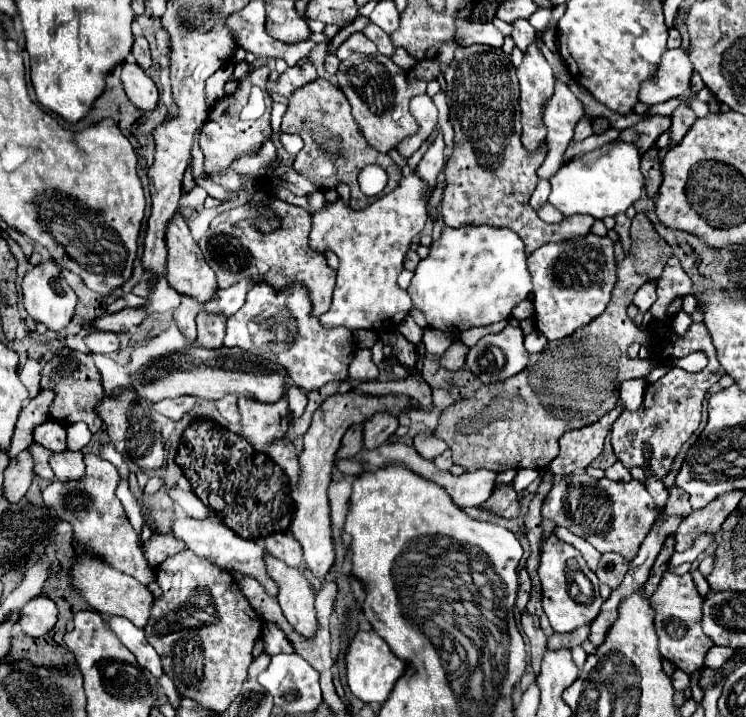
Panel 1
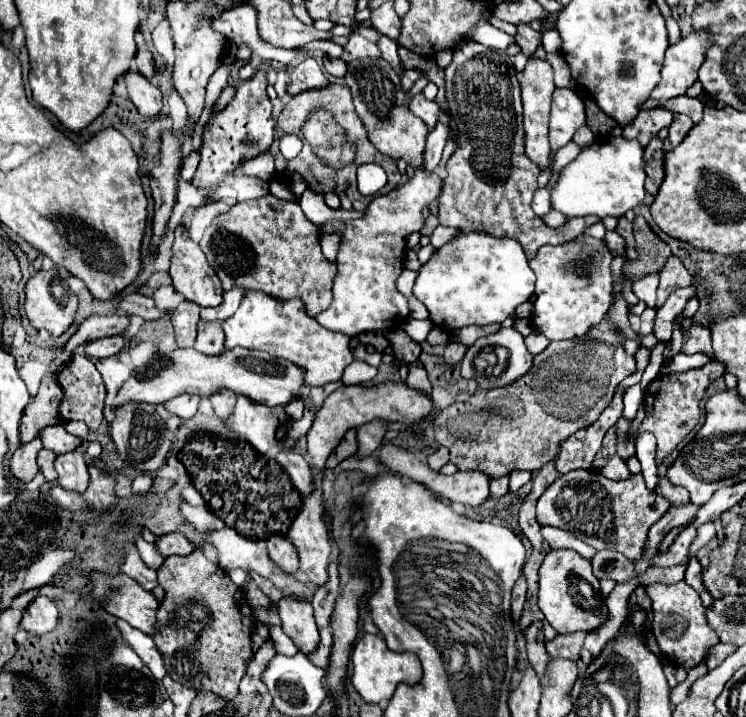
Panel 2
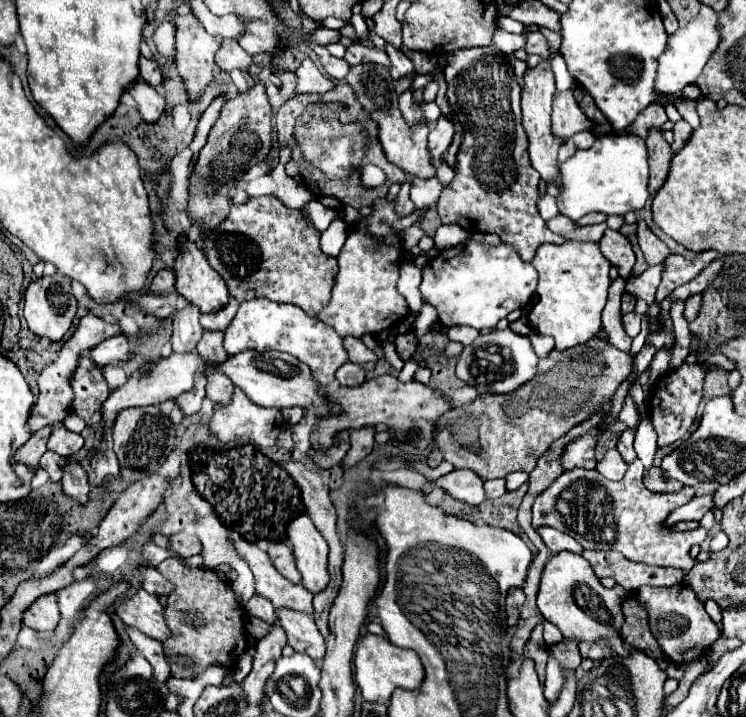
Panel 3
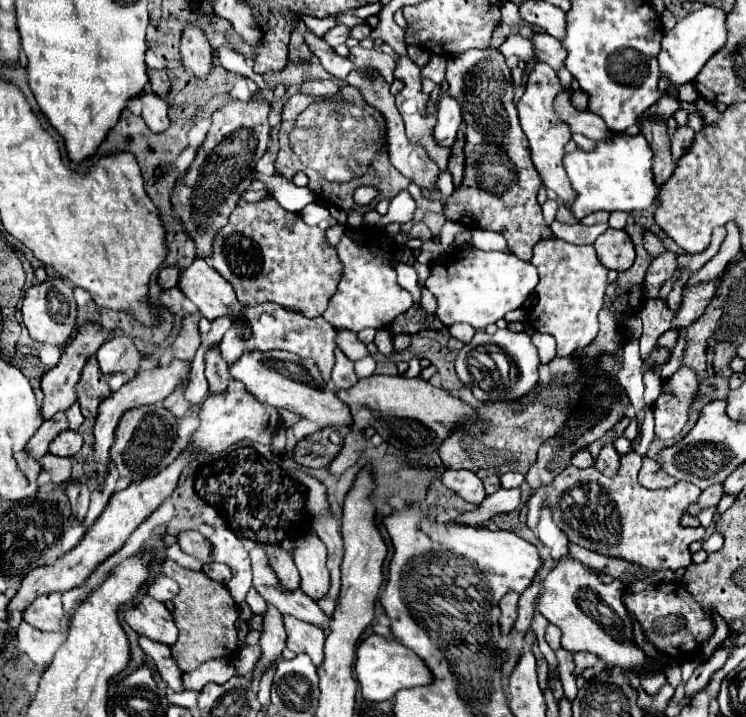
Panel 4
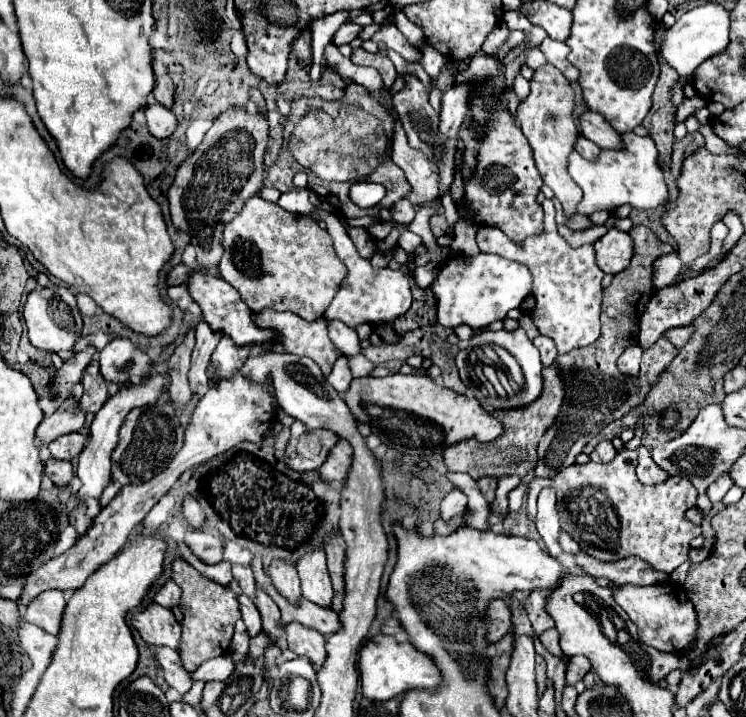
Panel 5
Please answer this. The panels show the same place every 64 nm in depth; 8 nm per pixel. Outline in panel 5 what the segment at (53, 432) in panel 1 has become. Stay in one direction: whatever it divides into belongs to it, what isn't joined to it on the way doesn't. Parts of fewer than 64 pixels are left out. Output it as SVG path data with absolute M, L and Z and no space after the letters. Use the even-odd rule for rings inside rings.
M72 432L72 434L64 434L56 438L54 442L50 442L48 450L58 460L72 460L82 452L84 446L86 446L86 438L78 432Z

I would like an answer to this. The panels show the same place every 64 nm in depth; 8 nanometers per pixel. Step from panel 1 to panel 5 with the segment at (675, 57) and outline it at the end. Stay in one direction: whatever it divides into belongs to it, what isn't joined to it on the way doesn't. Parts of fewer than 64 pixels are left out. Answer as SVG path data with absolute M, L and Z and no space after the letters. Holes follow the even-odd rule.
M708 2L704 6L698 6L690 12L686 12L672 28L666 30L666 36L664 36L664 42L662 42L662 48L660 48L660 56L664 58L664 62L668 66L672 66L678 72L680 78L690 78L694 74L694 70L704 60L726 50L728 26L730 26L728 12L720 4Z

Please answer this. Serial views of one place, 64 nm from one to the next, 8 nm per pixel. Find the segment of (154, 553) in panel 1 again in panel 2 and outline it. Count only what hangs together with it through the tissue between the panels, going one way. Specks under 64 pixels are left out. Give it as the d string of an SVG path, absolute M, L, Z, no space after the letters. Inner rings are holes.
M172 532L172 534L164 534L160 538L156 538L154 542L156 550L160 552L160 556L172 556L172 554L180 554L180 556L186 556L194 550L194 546L190 544L190 540L180 534L180 532Z

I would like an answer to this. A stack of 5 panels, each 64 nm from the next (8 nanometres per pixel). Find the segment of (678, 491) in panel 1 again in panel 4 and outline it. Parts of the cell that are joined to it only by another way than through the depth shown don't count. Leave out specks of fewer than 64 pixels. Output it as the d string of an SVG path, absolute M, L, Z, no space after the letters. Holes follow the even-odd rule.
M644 458L642 460L642 470L638 474L638 480L642 486L646 486L648 490L658 490L658 488L670 488L676 484L676 480L672 476L668 476L666 472L662 472L662 468L658 466L656 460Z

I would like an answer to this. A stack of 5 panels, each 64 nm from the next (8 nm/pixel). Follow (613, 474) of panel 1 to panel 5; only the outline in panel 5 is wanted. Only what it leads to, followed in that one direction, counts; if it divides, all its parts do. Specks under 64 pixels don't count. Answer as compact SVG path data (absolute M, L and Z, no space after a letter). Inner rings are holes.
M604 440L604 442L600 442L600 444L596 446L596 450L590 454L590 460L596 462L596 464L608 464L610 460L614 460L614 456L616 456L616 450L614 450L612 442Z

